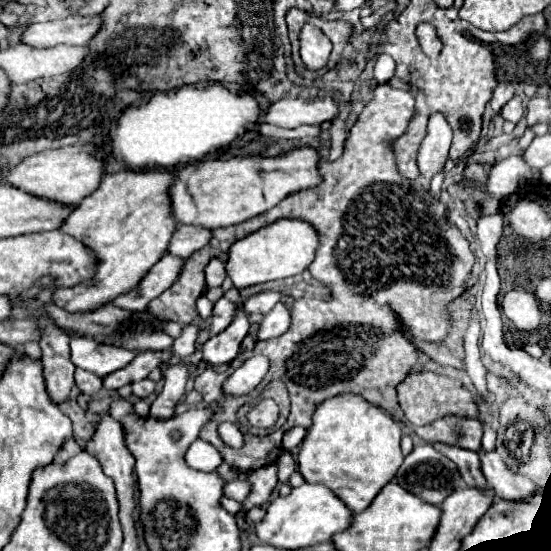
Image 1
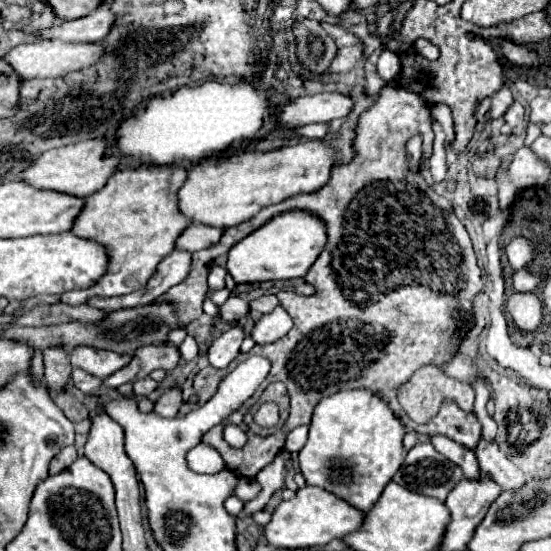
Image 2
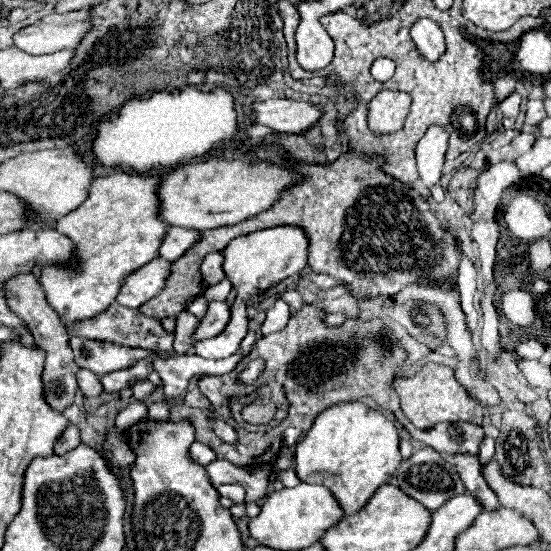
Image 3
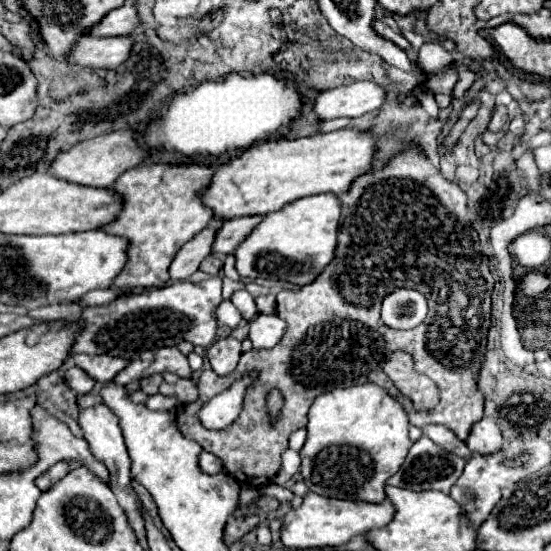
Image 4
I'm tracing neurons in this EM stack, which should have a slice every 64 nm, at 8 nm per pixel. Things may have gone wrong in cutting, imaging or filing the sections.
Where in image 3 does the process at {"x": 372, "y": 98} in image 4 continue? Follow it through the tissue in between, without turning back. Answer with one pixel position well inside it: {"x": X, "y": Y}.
{"x": 288, "y": 117}

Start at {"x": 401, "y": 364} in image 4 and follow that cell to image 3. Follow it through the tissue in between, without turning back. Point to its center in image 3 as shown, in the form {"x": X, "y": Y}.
{"x": 432, "y": 396}

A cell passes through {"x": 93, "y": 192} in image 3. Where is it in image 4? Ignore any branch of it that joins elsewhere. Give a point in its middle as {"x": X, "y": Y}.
{"x": 161, "y": 212}

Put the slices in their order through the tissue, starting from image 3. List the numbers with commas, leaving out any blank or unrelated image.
3, 1, 2, 4

